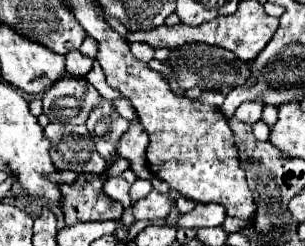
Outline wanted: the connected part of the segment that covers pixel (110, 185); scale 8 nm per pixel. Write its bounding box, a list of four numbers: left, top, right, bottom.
[104,170,136,208]

